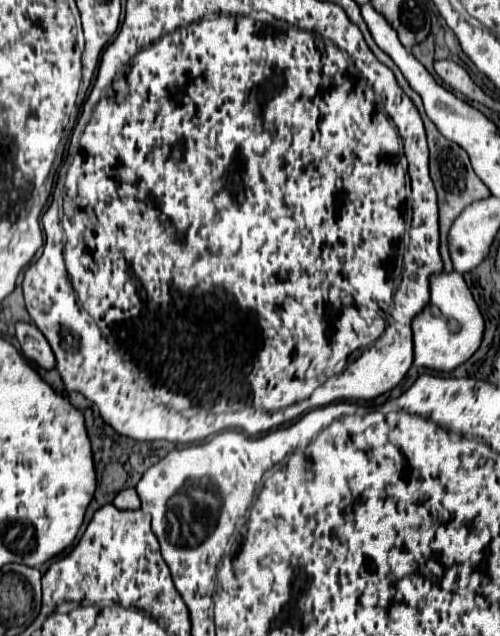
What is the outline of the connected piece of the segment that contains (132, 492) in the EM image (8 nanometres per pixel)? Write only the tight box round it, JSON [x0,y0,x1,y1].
[114,489,140,509]

